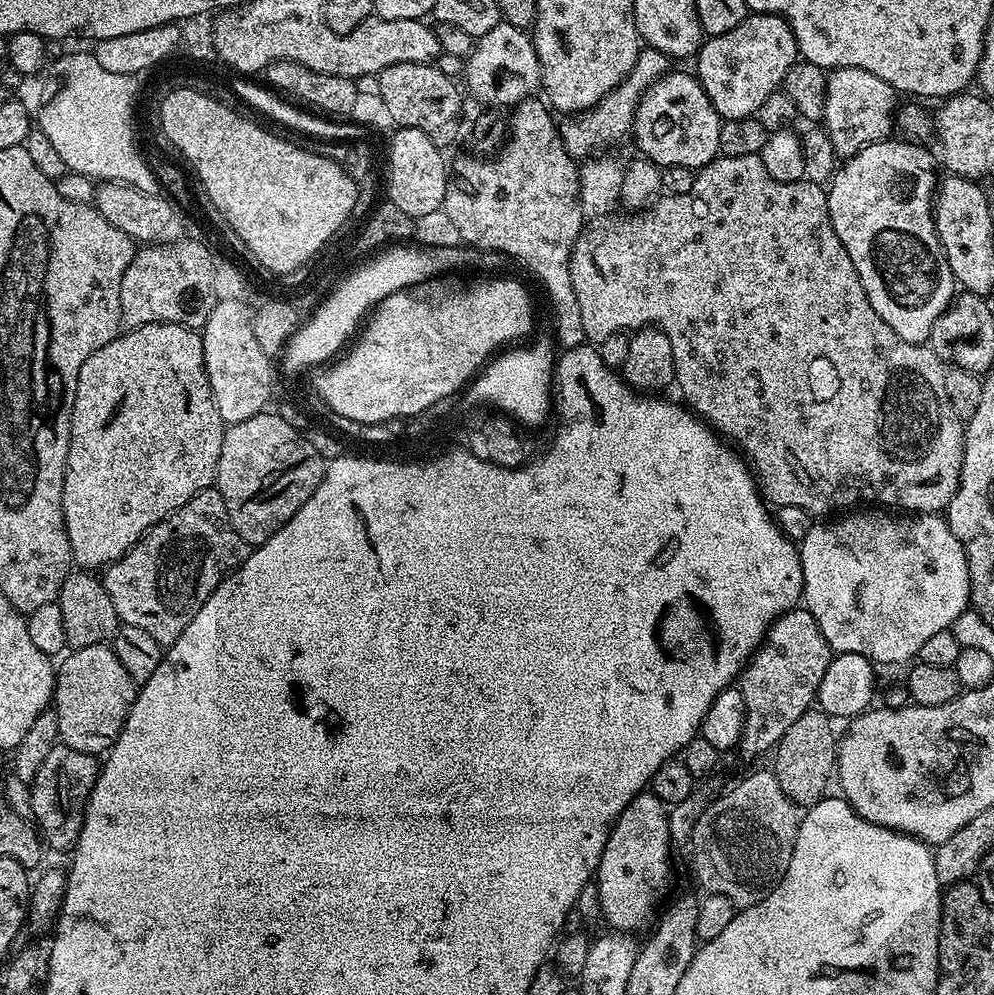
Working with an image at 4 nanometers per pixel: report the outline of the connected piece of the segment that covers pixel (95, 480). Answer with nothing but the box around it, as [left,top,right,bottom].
[64,324,225,570]

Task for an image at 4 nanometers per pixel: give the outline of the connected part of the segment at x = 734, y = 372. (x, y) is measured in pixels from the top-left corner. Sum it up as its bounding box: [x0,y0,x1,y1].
[568,155,965,518]

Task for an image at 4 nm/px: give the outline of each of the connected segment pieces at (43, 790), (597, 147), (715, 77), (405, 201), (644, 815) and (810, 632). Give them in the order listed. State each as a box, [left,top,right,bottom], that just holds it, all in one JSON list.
[[30,746,101,853],[558,47,670,158],[694,12,798,121],[387,128,450,217],[594,790,674,934],[738,606,833,756]]

